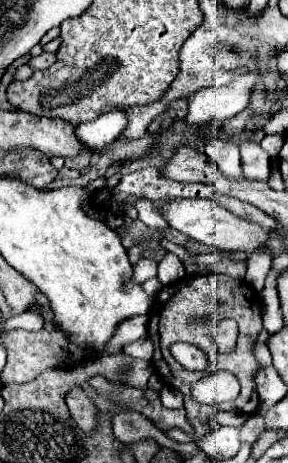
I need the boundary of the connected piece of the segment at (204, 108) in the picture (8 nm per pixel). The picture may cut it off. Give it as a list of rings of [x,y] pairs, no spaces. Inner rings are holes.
[[[252,64],[250,72],[242,74],[238,80],[226,86],[198,90],[188,102],[188,114],[184,116],[184,122],[192,128],[200,128],[210,120],[226,120],[236,116],[246,108],[256,78],[258,64]]]

